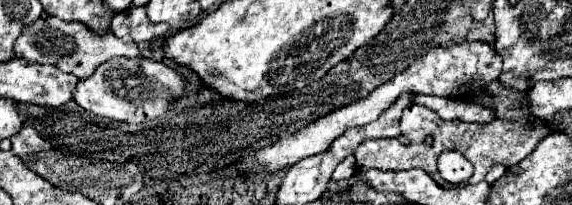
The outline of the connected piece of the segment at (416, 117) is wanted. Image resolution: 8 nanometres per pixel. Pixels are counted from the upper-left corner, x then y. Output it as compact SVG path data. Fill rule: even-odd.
M409 105L401 117L401 135L393 137L393 139L365 139L357 147L355 159L357 159L359 169L375 167L381 171L403 171L403 169L419 167L419 169L427 171L435 183L439 183L443 187L451 187L451 183L447 183L439 175L439 169L437 169L437 159L443 151L447 151L447 149L459 151L465 159L469 159L473 163L477 181L483 181L487 171L493 165L497 165L497 163L501 163L505 167L517 165L549 133L551 133L549 127L545 127L545 123L541 123L541 119L537 119L533 115L519 119L519 121L495 119L487 125L481 125L481 123L465 123L459 119L445 121L427 107Z

